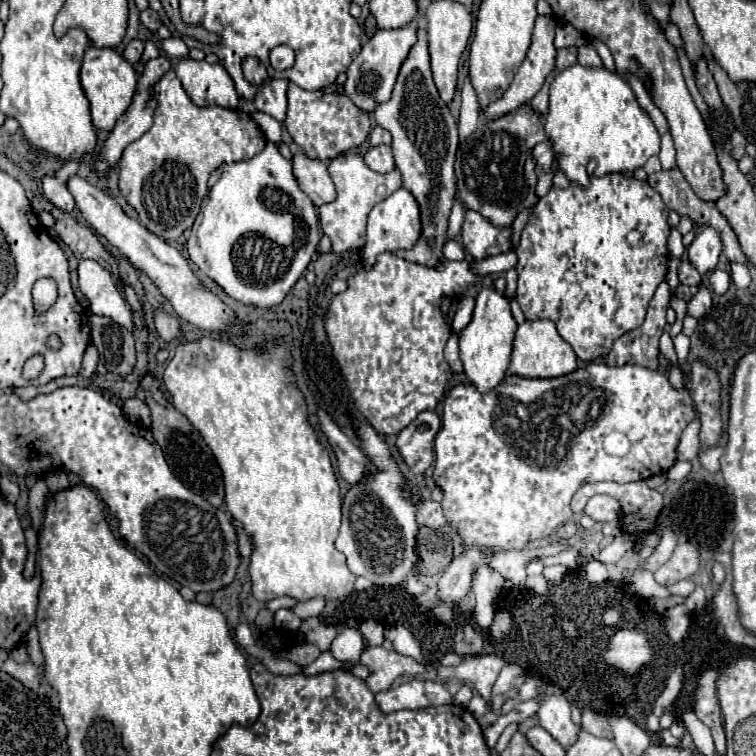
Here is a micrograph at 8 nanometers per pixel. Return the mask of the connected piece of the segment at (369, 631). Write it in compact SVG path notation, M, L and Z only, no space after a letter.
M374 620L362 622L362 626L360 626L360 632L362 632L362 636L366 638L366 642L368 642L370 646L380 646L380 644L382 644L382 640L384 640L382 626L380 626L378 622L374 622Z

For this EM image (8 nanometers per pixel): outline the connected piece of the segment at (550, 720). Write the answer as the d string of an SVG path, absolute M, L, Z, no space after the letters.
M542 682L542 690L538 698L542 700L542 706L538 710L538 724L552 734L552 738L562 744L564 748L570 748L576 744L578 734L582 730L582 724L574 724L570 720L570 702L566 696L560 694L560 690L552 684Z

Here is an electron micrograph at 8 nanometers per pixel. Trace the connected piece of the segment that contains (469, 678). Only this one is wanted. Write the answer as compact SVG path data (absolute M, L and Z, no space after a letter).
M478 656L478 658L464 658L456 666L438 666L436 674L440 680L460 680L460 682L472 684L474 690L490 706L492 704L490 690L502 666L504 666L504 660L498 656Z

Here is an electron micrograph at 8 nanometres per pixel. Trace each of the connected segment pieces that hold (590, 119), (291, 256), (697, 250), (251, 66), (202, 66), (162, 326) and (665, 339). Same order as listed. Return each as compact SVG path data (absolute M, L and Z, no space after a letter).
M574 64L566 70L562 70L550 84L550 110L546 116L546 134L554 142L554 156L560 164L560 170L568 176L568 180L580 184L582 188L588 186L588 174L586 166L590 160L596 160L596 176L606 176L612 172L634 172L636 168L642 168L646 160L660 150L660 134L656 126L652 124L648 112L638 104L630 84L618 76L616 72L610 72L608 68L590 68Z
M268 142L266 148L250 160L218 166L208 180L208 196L200 206L200 214L190 230L188 254L190 260L210 276L222 290L242 302L260 308L272 308L284 302L300 276L304 276L320 242L318 214L308 196L296 184L292 164L282 158L278 148Z
M702 226L702 232L694 238L694 242L688 248L688 258L692 266L704 276L716 268L720 254L722 254L720 234L714 228Z
M246 58L244 64L242 64L242 68L244 68L244 78L246 78L250 84L262 86L262 84L266 82L266 78L268 78L264 64L262 64L260 60L256 60L256 58Z
M184 58L176 64L174 72L196 106L236 108L240 96L222 64Z
M154 310L154 326L158 330L158 334L162 336L162 340L170 342L178 336L180 328L178 328L178 320L172 318L168 312L164 310Z
M664 332L662 334L662 338L660 338L660 352L672 362L672 364L676 364L676 352L674 352L674 346L672 346L672 338Z

